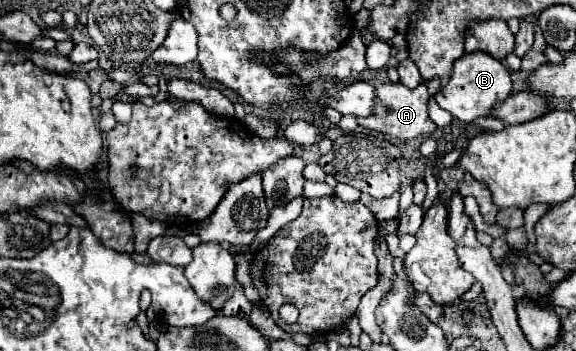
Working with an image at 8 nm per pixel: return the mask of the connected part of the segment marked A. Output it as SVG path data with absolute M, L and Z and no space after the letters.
M432 78L428 82L422 82L414 90L406 88L404 84L380 84L376 86L376 104L370 116L358 118L358 124L364 128L372 128L376 132L400 138L400 140L410 140L416 136L430 136L436 130L436 124L428 116L428 100L440 90L440 80Z

